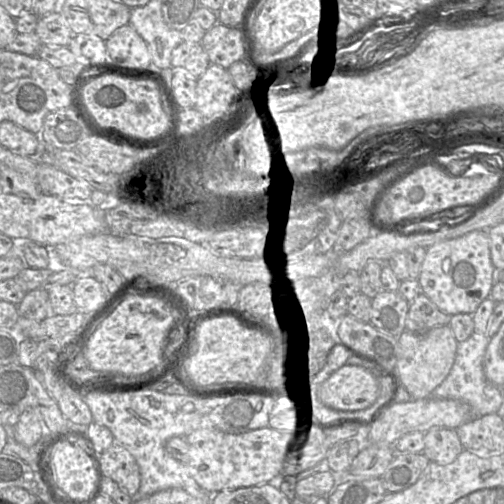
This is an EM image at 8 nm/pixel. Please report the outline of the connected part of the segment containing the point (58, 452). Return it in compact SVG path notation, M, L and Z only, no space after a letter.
M79 435L58 442L50 454L54 482L71 498L85 500L99 486L99 470L87 449L87 439Z

